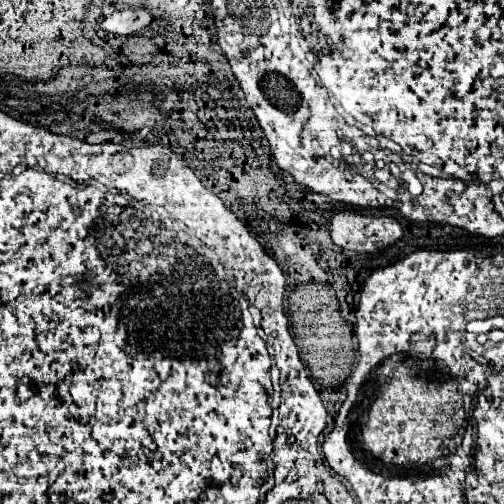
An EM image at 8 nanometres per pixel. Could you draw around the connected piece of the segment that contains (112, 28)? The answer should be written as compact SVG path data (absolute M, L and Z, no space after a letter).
M124 9L124 11L114 11L110 17L102 21L102 29L114 35L136 35L144 27L152 23L152 15L146 9Z

